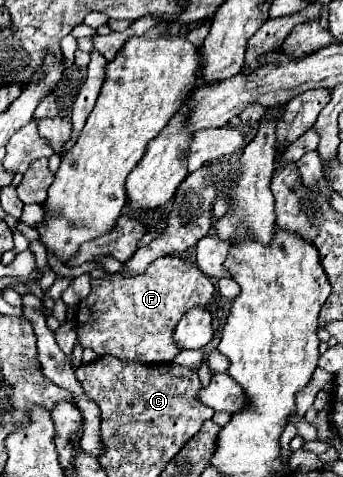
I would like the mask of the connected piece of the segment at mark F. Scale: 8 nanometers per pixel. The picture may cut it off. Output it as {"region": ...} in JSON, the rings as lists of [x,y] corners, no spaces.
{"region":[[[180,256],[154,260],[142,274],[106,274],[90,282],[90,294],[76,306],[76,332],[80,348],[90,348],[98,356],[112,354],[126,362],[172,362],[180,348],[174,344],[176,322],[192,308],[212,302],[214,284],[196,264]]]}

